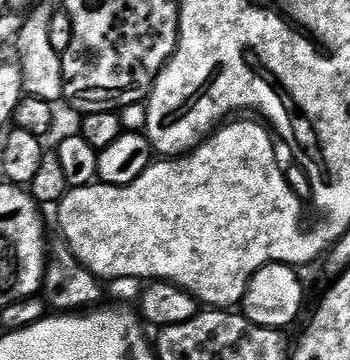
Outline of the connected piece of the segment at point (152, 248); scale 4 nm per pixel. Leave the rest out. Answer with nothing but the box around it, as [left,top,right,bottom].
[56,121,317,308]

